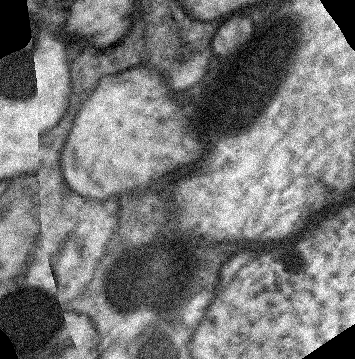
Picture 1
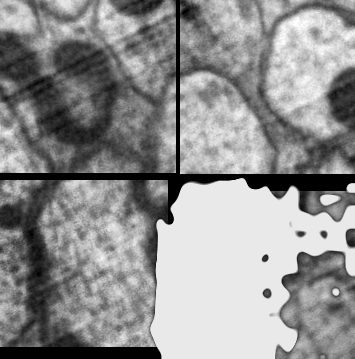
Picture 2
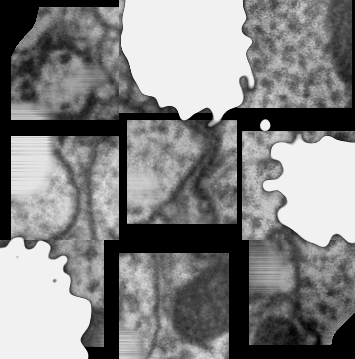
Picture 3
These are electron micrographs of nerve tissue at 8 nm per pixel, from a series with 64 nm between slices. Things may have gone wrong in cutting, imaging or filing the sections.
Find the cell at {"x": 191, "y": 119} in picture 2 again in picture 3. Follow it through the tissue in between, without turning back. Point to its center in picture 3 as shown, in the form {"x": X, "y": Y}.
{"x": 138, "y": 150}

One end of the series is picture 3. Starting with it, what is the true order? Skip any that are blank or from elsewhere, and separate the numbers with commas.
3, 1, 2

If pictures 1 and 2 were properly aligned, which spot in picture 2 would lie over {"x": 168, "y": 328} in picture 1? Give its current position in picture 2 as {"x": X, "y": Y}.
{"x": 24, "y": 82}

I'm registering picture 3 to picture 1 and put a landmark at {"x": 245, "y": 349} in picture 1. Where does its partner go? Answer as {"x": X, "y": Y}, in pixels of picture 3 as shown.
{"x": 348, "y": 292}

